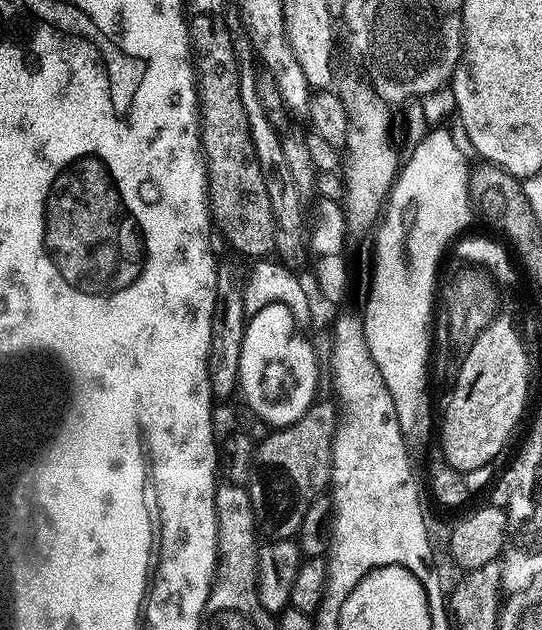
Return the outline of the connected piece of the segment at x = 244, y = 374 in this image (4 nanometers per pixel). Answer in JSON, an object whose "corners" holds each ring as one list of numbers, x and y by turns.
{"corners":[[272,303,267,309,248,316,243,333,243,353,239,353,239,391,245,394,245,403,270,428,276,429,291,425,312,403,315,402,317,390,318,366,315,349,310,336,304,335,302,328,295,321,287,305]]}

